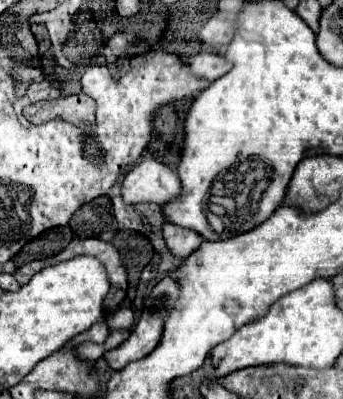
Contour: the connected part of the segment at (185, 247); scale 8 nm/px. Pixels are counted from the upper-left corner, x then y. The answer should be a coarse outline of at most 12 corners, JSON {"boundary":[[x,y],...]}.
{"boundary":[[164,223],[164,241],[176,257],[186,257],[204,239],[192,229]]}

